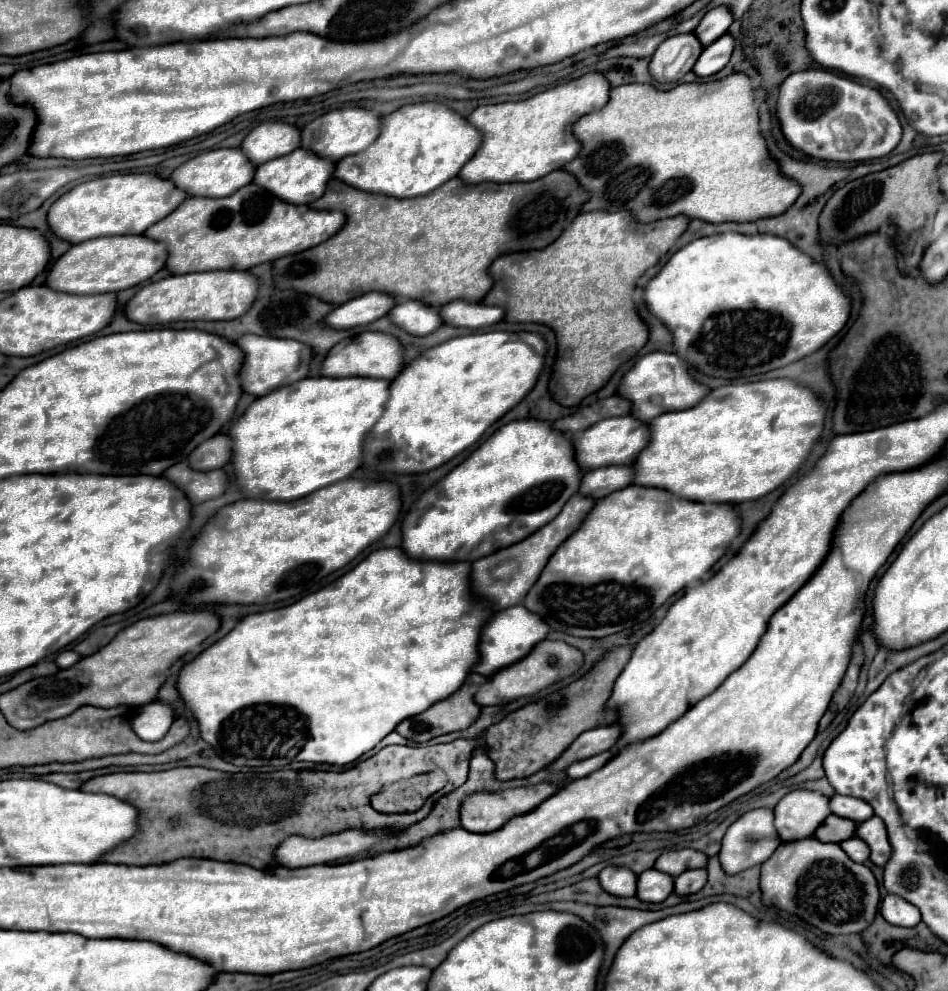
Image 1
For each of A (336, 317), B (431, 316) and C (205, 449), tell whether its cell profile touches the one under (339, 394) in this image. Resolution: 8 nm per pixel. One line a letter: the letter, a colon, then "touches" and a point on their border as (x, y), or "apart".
A: apart
B: apart
C: touches (230, 448)

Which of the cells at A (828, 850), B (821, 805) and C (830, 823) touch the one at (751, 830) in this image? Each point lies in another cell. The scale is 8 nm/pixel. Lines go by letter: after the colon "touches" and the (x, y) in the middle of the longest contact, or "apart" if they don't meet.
A: touches (771, 855)
B: touches (774, 826)
C: apart

